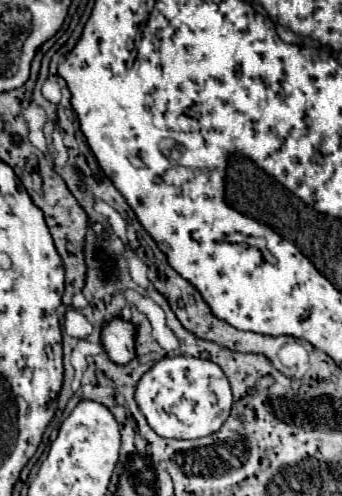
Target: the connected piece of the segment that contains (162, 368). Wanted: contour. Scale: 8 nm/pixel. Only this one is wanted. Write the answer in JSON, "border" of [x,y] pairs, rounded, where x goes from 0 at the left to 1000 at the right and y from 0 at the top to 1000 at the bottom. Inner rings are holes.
{"border":[[[503,718],[456,730],[404,770],[398,810],[439,863],[480,883],[591,883],[643,867],[678,827],[678,786],[649,742],[614,726]]]}

